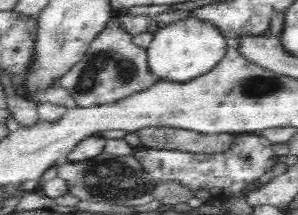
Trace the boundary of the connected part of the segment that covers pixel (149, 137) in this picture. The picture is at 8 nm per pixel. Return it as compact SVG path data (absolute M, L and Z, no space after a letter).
M145 127L135 132L143 146L164 151L203 153L225 152L231 148L234 135L206 135L173 127Z

